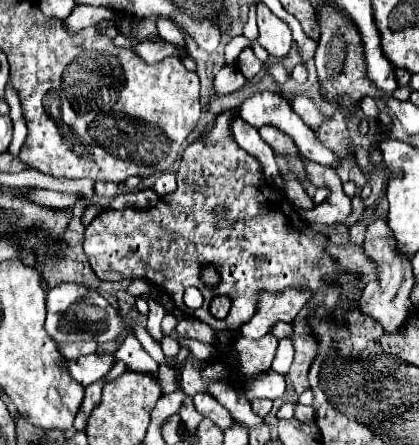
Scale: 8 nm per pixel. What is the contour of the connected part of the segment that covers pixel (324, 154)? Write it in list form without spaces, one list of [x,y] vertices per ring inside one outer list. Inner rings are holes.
[[[267,90],[257,92],[257,94],[249,96],[249,98],[239,106],[239,114],[241,114],[241,118],[243,118],[245,122],[249,122],[249,124],[255,126],[255,128],[275,126],[275,128],[279,128],[281,132],[285,132],[287,136],[291,136],[291,140],[297,144],[299,152],[301,152],[307,160],[317,162],[317,164],[323,164],[323,166],[335,166],[335,164],[337,164],[337,156],[317,140],[315,132],[291,110],[289,102],[287,102],[283,96],[279,96],[279,94],[275,94],[275,92],[267,92]]]

